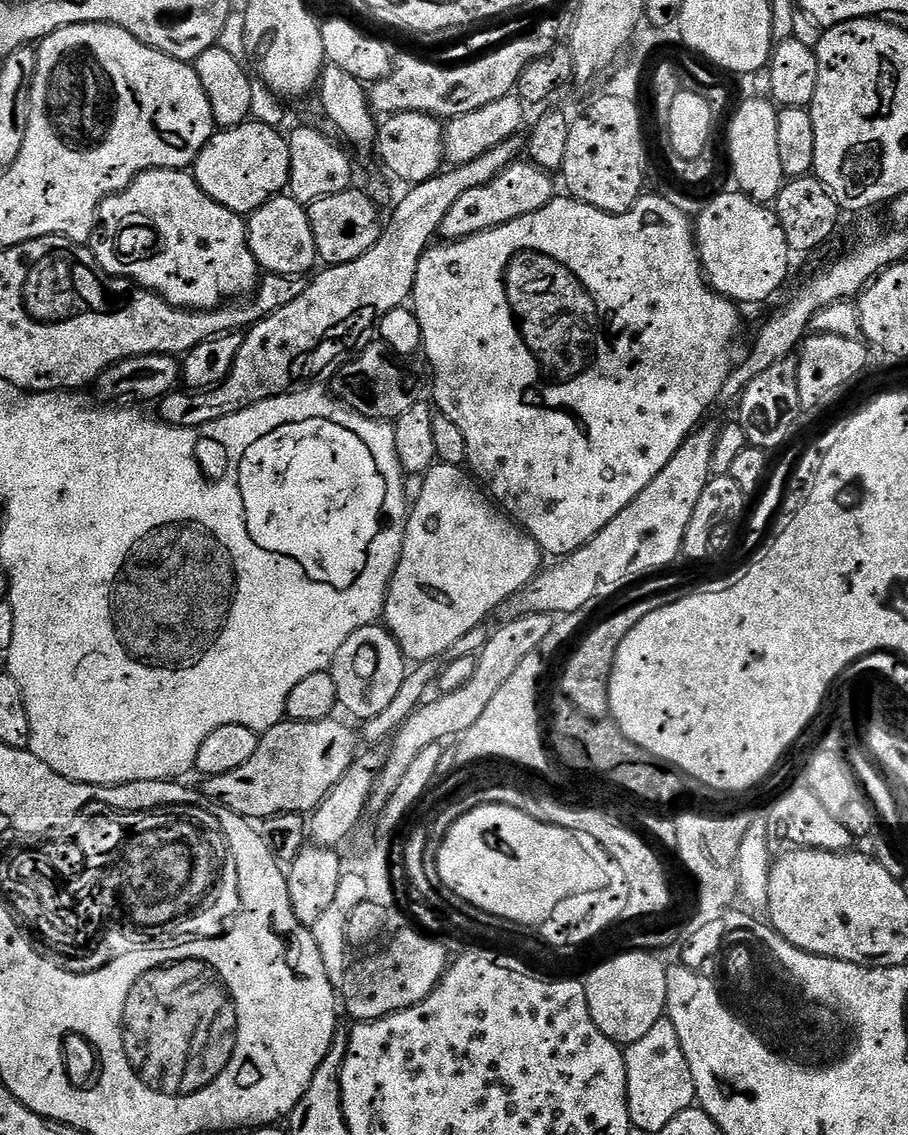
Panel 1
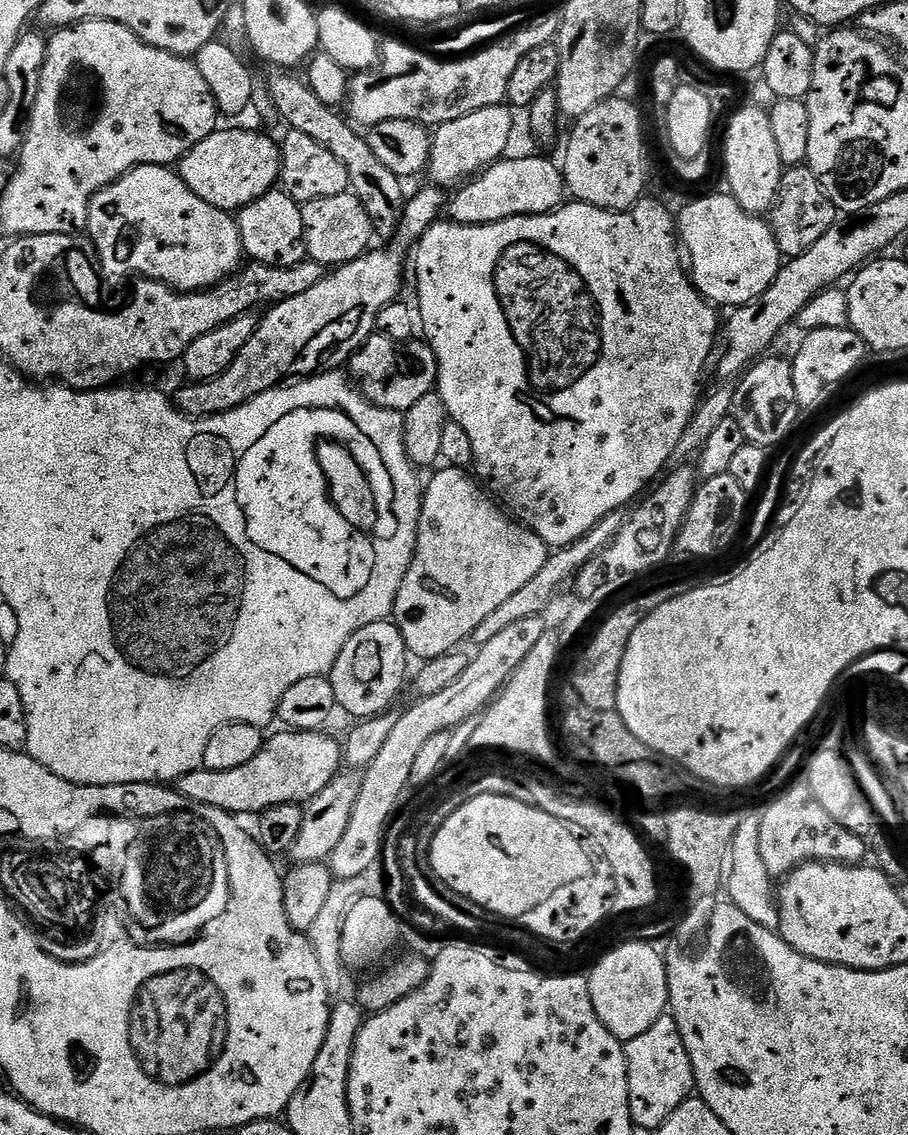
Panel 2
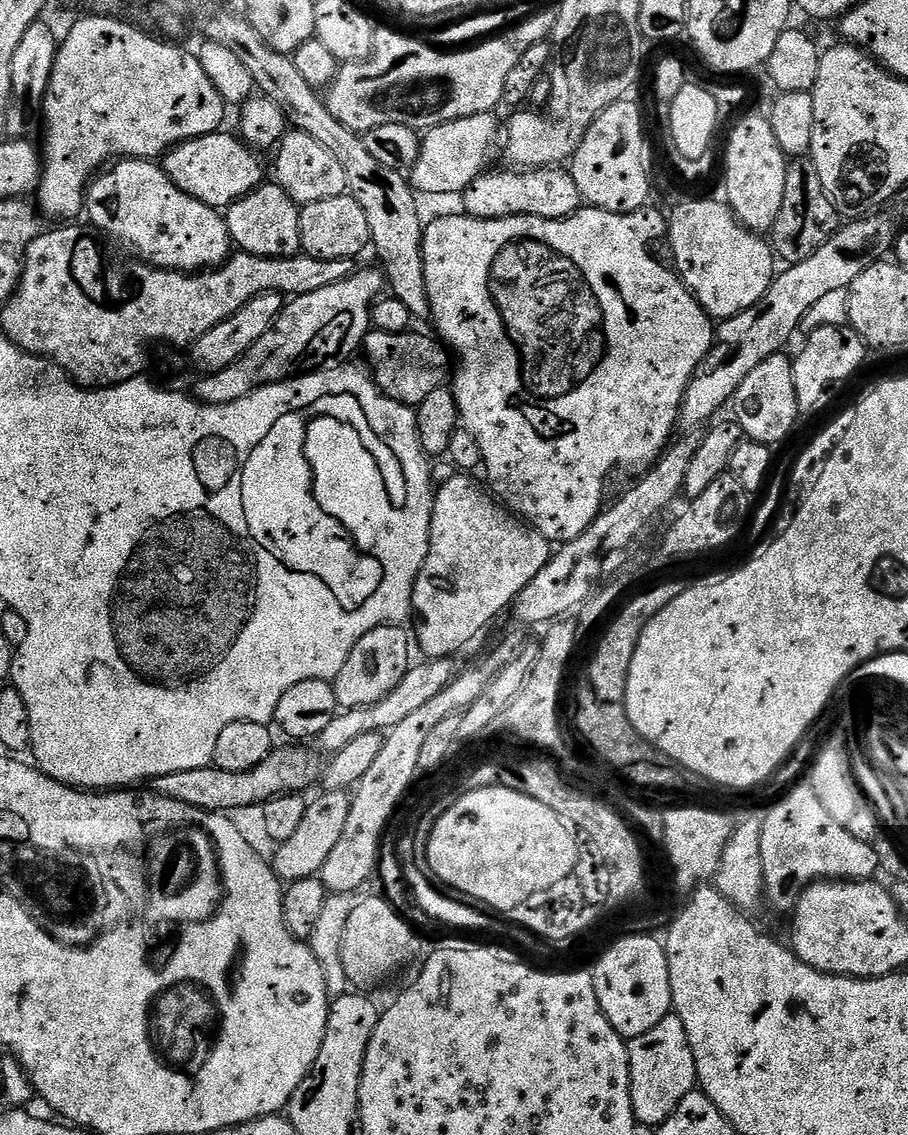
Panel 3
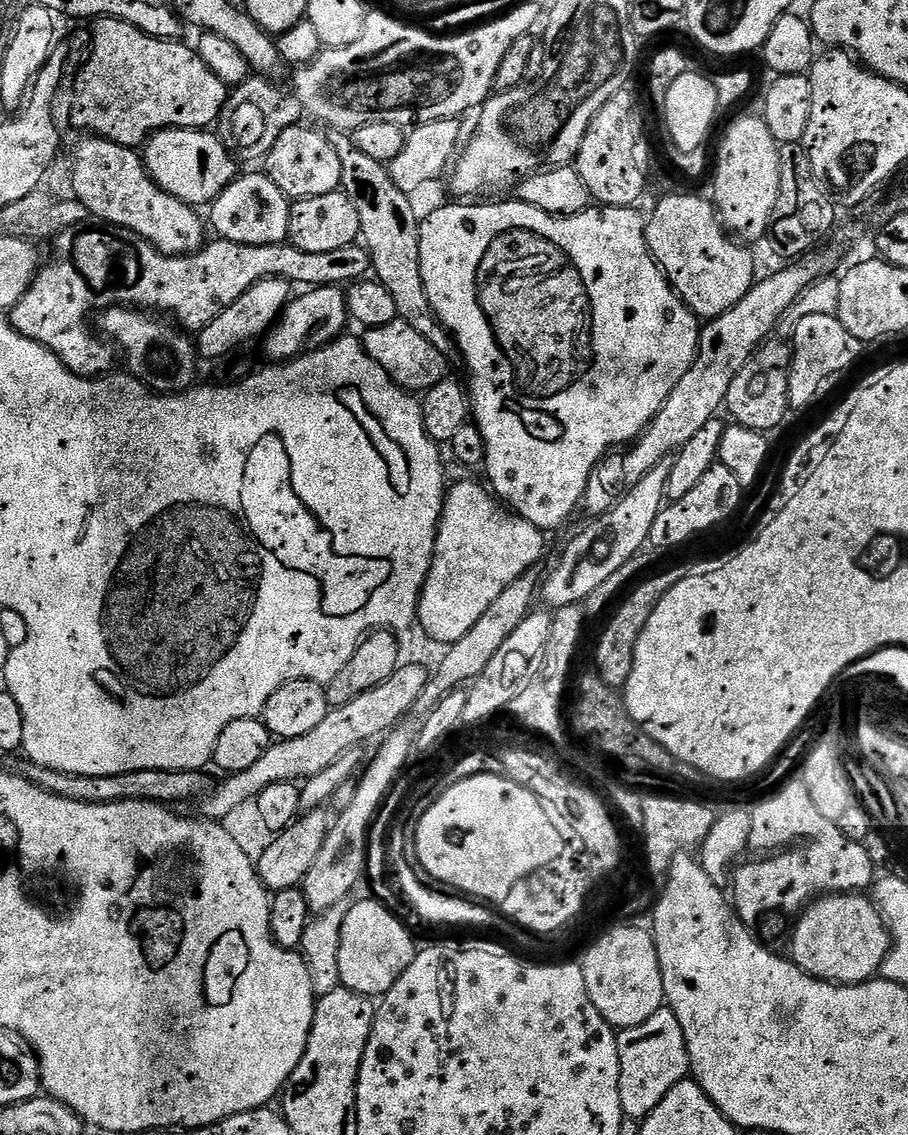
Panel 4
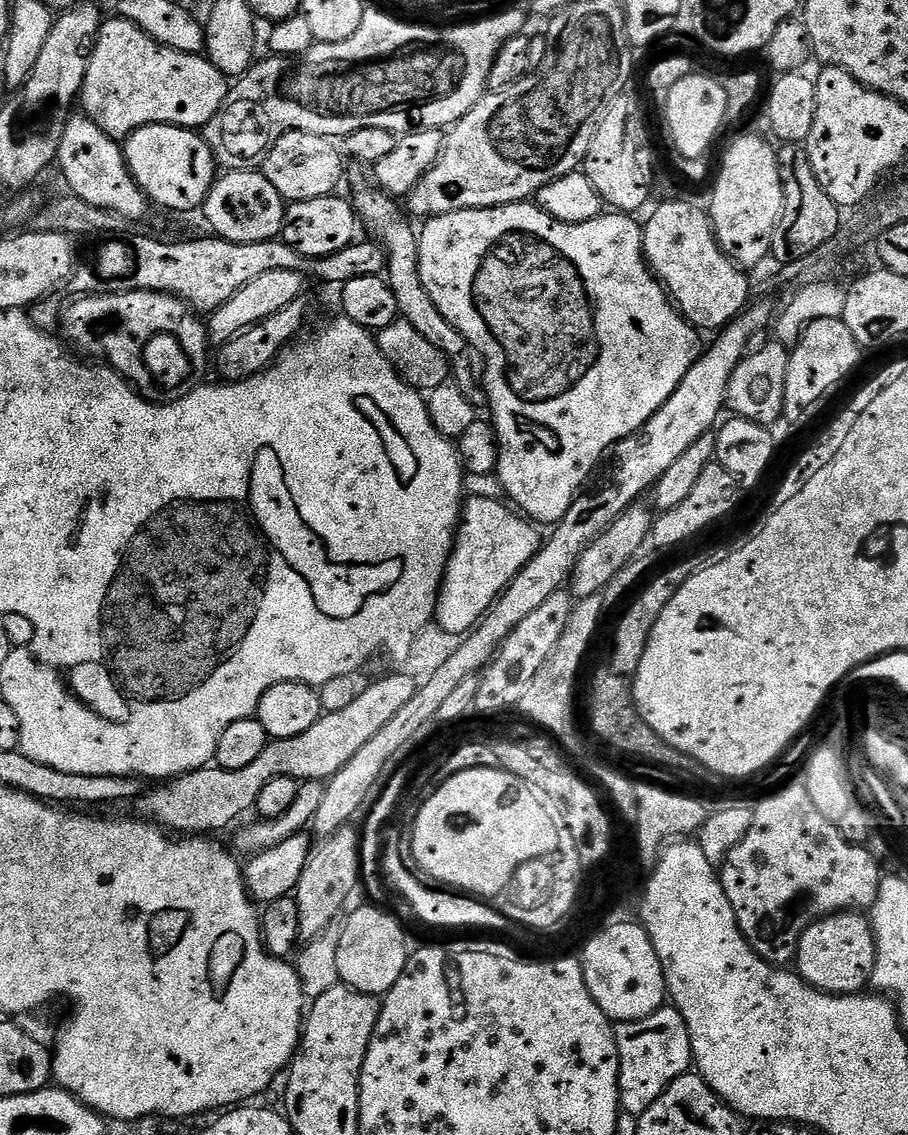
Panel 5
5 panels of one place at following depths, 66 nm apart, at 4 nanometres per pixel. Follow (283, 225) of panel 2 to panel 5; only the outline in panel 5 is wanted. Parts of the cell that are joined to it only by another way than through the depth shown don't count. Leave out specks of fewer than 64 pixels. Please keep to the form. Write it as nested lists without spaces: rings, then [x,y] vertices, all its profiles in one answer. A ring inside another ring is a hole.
[[[228,170],[212,185],[210,194],[204,200],[202,215],[208,219],[215,235],[221,240],[238,242],[266,242],[280,236],[284,225],[286,202],[270,186],[260,170]],[[256,171],[256,172],[252,172]]]

